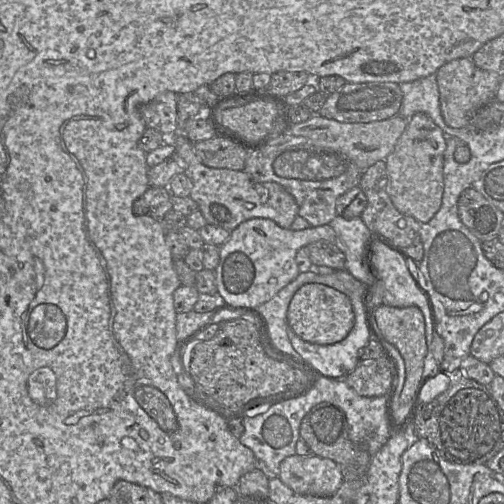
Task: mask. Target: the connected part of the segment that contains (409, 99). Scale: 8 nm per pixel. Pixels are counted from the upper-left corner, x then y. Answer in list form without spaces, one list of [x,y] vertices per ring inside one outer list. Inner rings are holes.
[[[436,72],[410,82],[398,83],[403,94],[399,115],[409,119],[418,112],[426,113],[446,135],[449,129],[441,113]]]

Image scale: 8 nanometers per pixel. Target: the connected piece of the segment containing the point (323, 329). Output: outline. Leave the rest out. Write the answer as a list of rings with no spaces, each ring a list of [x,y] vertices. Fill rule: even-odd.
[[[306,283],[293,295],[287,310],[289,328],[302,340],[329,345],[343,340],[355,324],[355,315],[349,298],[342,292],[319,283]]]

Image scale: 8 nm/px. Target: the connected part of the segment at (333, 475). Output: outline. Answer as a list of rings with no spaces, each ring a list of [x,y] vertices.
[[[314,454],[285,458],[278,478],[298,494],[319,497],[332,496],[343,483],[338,465]]]

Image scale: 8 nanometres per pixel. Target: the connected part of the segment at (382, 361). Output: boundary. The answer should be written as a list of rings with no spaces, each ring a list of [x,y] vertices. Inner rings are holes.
[[[384,351],[378,358],[360,361],[345,381],[363,397],[389,396],[396,384],[397,369],[393,359]]]

